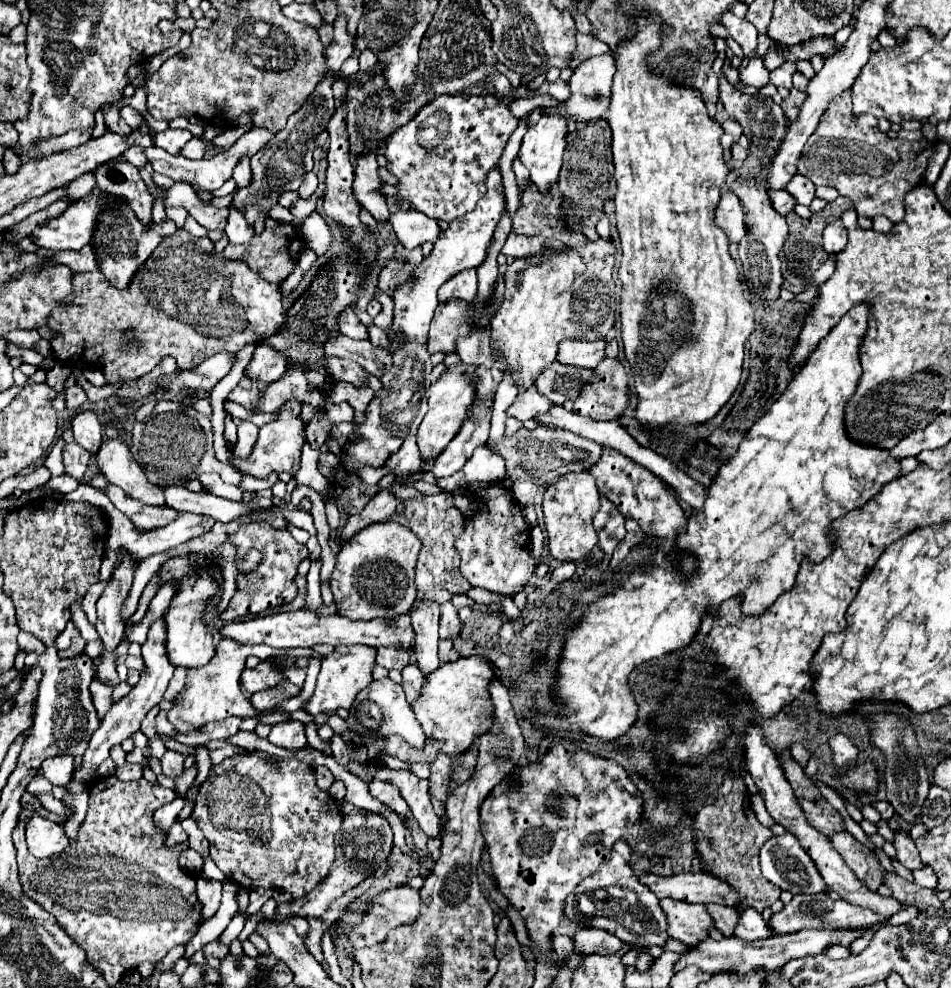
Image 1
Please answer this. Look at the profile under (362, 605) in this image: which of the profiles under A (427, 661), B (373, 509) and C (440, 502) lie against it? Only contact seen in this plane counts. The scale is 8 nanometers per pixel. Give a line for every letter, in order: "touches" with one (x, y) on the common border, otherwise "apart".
A: touches (412, 606)
B: touches (364, 528)
C: touches (417, 557)

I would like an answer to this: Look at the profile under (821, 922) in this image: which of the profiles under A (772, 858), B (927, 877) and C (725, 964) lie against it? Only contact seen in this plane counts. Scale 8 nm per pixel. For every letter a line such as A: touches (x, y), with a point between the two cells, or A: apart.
A: touches (810, 894)
B: apart
C: touches (818, 929)

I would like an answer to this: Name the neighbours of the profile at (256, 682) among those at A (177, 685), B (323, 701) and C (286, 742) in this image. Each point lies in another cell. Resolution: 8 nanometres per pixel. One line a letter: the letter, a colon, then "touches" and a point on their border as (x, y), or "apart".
A: apart
B: apart
C: apart

